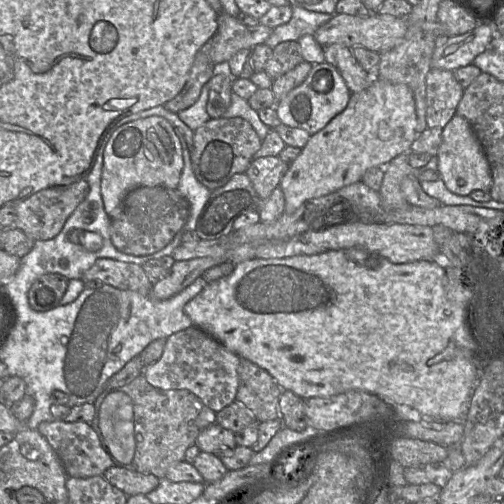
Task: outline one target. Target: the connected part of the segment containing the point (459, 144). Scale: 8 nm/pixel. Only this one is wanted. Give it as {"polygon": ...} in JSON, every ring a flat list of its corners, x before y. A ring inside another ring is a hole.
{"polygon":[[455,114,442,129,442,143,437,156,440,178,454,194,468,196,474,190,490,191,492,187,490,164,471,124,464,117]]}

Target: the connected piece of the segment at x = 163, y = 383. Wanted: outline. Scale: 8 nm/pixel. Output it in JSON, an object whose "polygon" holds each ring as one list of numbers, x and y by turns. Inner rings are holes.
{"polygon":[[189,327,166,339,162,356,145,366,143,375,153,386,164,390,188,390,216,413,236,400,240,357,197,327]]}

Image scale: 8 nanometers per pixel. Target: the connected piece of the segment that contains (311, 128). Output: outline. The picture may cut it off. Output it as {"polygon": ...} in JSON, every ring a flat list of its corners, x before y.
{"polygon":[[325,61,313,64,306,79,277,102,274,107,282,124,301,128,313,135,347,107,351,94,338,70]]}

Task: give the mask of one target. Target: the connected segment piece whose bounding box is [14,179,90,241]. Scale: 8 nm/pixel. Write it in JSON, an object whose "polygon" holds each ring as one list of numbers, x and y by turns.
{"polygon":[[86,179,69,185,42,189,16,205,17,218,14,226,35,241,52,239,59,234,67,219,86,198,89,190,90,186]]}

